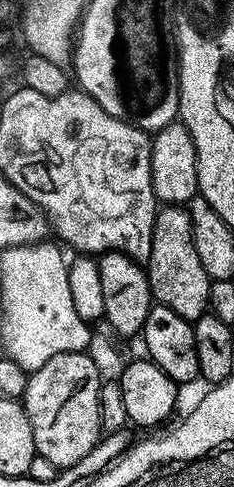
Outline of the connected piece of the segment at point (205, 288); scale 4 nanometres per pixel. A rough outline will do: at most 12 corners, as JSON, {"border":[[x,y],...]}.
{"border":[[182,205],[155,214],[150,292],[191,321],[210,311],[208,273]]}

